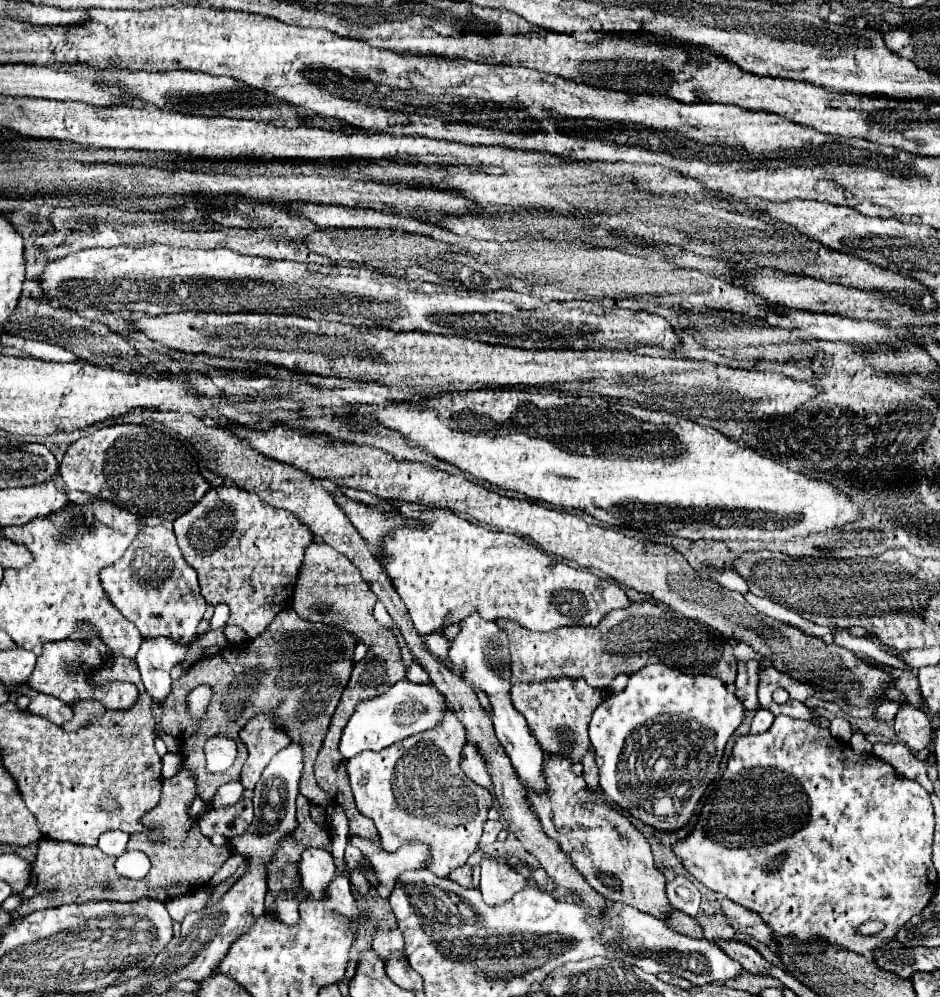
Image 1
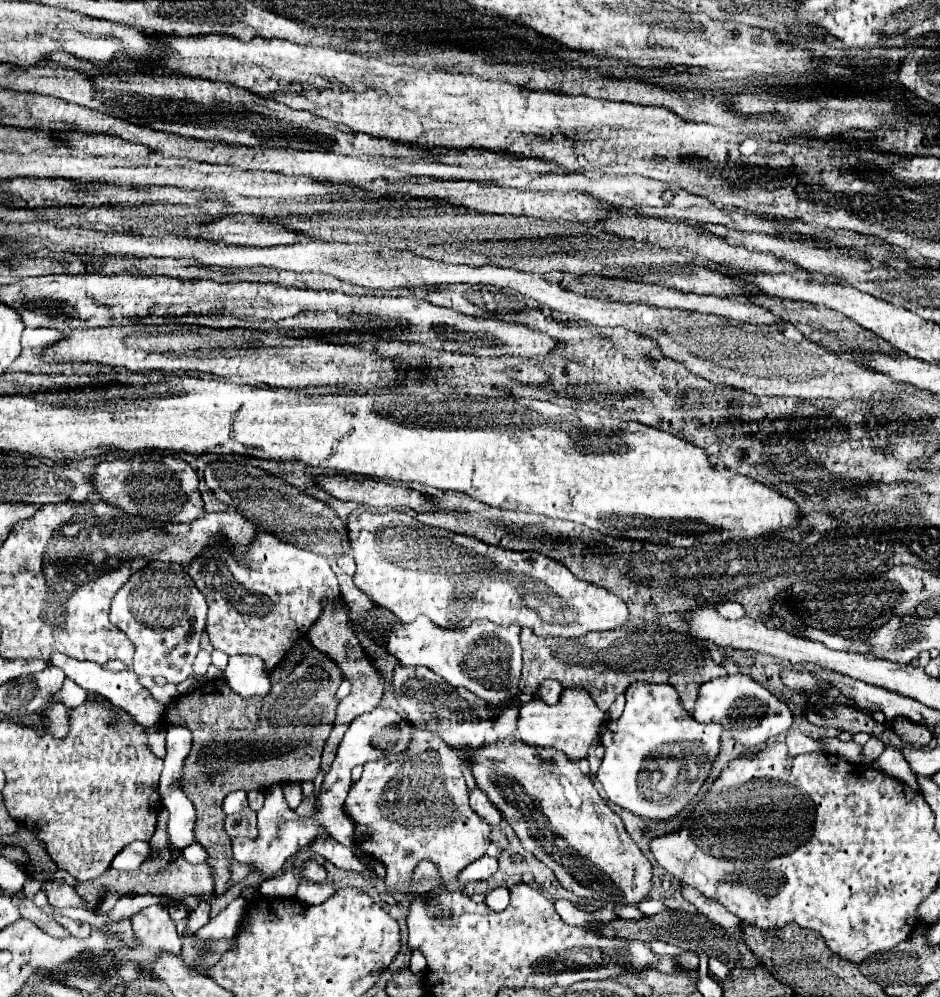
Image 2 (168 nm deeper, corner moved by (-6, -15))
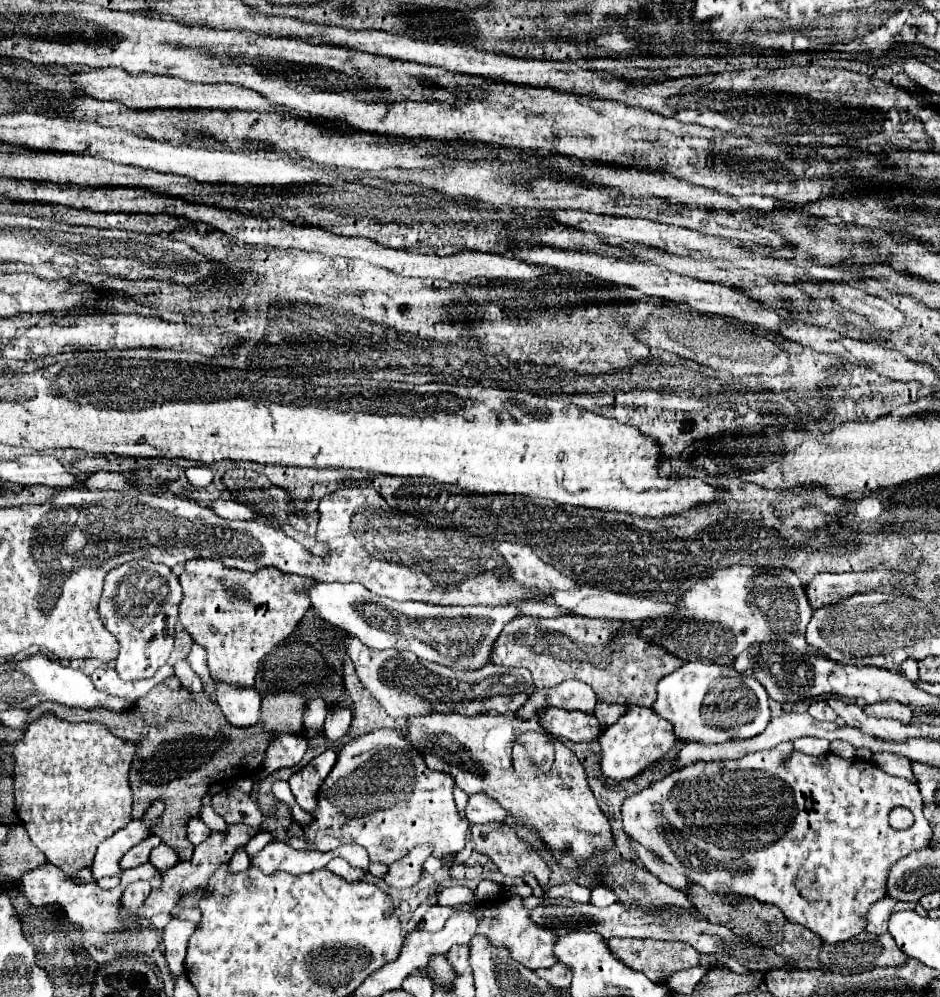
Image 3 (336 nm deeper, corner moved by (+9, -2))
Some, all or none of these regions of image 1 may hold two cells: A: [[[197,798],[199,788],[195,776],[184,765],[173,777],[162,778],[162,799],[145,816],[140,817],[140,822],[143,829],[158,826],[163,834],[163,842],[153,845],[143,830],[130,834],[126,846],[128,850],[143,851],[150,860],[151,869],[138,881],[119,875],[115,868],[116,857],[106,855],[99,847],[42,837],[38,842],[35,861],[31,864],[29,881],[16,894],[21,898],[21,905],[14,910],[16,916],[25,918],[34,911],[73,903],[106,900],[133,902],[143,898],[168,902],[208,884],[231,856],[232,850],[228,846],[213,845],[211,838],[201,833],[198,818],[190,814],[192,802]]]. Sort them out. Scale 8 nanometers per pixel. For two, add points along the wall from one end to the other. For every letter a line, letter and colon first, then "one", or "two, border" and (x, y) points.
A: one

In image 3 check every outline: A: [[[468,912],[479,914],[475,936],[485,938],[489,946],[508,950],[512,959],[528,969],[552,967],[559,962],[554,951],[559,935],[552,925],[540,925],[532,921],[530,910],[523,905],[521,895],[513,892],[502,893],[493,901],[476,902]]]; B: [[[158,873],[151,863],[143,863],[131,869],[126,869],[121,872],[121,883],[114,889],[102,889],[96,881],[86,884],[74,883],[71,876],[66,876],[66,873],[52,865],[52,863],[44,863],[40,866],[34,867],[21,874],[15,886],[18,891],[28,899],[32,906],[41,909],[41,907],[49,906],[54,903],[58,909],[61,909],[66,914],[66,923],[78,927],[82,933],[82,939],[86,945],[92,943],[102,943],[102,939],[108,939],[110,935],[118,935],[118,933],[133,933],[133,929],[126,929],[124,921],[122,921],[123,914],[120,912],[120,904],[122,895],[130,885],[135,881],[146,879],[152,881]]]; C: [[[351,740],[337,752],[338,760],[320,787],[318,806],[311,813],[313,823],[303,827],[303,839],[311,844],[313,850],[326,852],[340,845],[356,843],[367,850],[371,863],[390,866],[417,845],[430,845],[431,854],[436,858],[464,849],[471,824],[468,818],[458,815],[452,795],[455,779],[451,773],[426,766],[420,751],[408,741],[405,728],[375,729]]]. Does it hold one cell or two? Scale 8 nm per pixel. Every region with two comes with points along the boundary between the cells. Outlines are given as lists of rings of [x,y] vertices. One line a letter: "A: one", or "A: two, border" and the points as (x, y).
A: one
B: one
C: one

